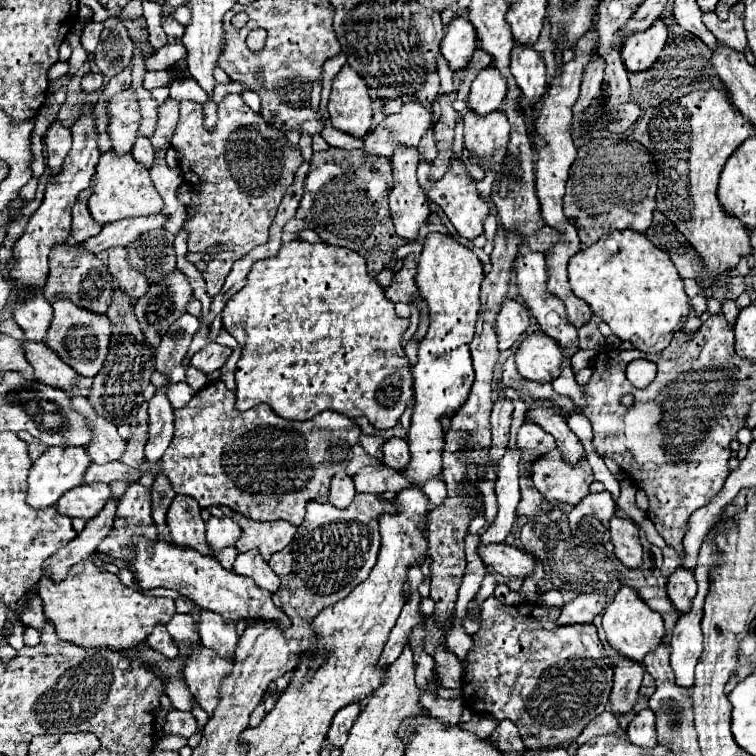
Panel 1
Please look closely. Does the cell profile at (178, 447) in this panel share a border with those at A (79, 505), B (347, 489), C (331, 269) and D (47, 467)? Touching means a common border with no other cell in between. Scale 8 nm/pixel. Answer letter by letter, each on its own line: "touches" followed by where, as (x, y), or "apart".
A: touches (97, 481)
B: touches (331, 480)
C: touches (294, 419)
D: touches (85, 472)

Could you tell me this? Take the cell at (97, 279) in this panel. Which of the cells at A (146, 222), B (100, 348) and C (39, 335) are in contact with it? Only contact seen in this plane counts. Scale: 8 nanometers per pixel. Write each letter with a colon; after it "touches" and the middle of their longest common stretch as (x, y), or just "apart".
A: touches (87, 250)
B: touches (77, 304)
C: touches (45, 296)

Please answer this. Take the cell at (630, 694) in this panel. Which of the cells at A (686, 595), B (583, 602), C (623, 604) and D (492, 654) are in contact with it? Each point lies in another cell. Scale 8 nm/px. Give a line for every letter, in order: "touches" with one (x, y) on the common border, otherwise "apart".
A: apart
B: apart
C: touches (631, 658)
D: touches (612, 685)

